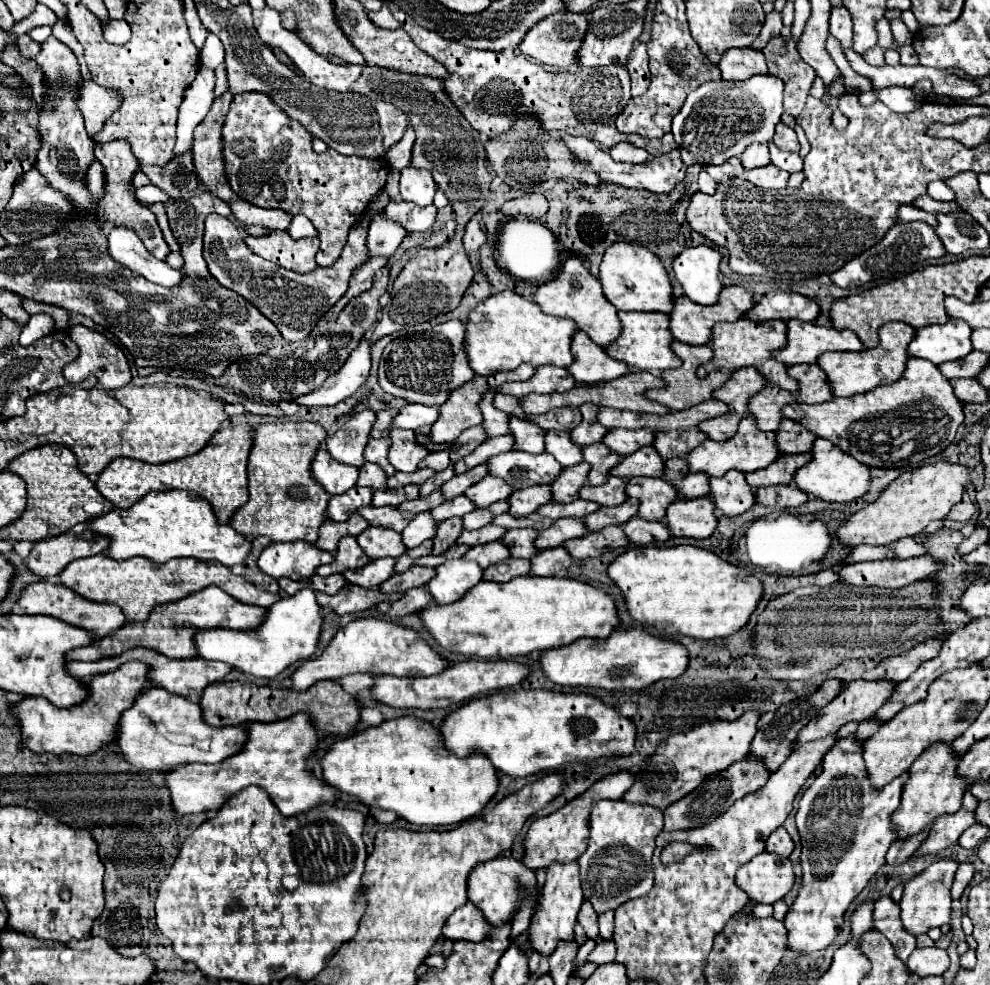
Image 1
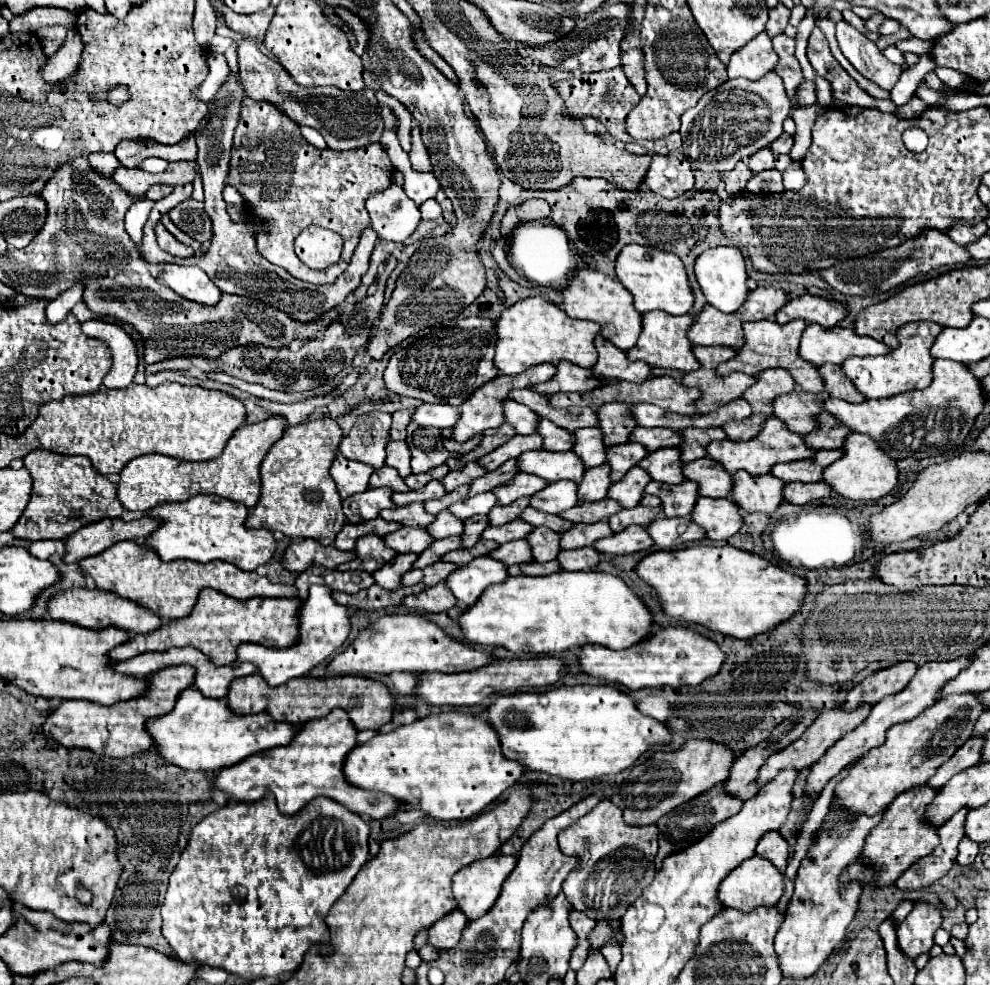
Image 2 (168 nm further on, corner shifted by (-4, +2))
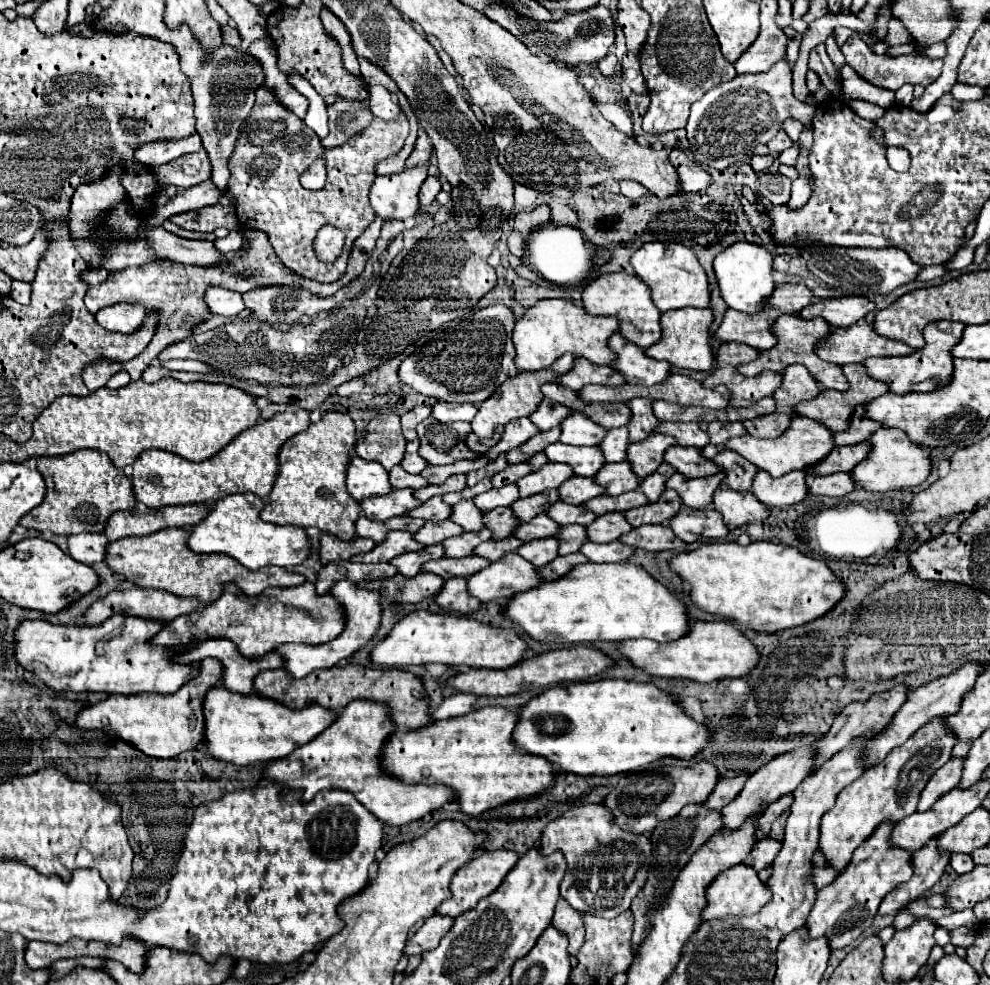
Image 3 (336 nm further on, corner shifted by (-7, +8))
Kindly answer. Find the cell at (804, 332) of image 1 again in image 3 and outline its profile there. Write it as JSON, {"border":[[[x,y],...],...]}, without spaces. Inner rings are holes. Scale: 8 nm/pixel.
{"border":[[[871,325],[833,329],[827,341],[817,347],[817,355],[835,365],[863,363],[869,357],[903,357],[911,353],[915,353],[915,349],[907,343],[881,337]]]}

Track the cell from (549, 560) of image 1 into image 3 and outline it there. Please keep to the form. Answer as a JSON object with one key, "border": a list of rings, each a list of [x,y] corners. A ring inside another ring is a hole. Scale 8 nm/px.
{"border":[[[589,541],[581,547],[581,553],[589,557],[591,563],[623,563],[635,553],[635,549],[627,547],[621,541],[611,541],[611,543],[601,543],[601,545]]]}

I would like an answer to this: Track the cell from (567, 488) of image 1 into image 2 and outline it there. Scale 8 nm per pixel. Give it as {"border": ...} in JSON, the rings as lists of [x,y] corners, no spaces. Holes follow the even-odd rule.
{"border":[[[598,465],[592,469],[586,469],[582,481],[578,483],[578,501],[600,501],[606,497],[606,491],[610,487],[610,467]]]}

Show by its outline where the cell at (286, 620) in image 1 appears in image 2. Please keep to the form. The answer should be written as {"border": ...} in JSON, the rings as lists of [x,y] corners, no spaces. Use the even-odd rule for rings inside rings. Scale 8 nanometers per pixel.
{"border":[[[312,585],[308,599],[302,601],[298,607],[298,641],[294,645],[274,649],[258,643],[244,643],[236,647],[236,657],[238,661],[250,661],[252,665],[256,665],[264,681],[276,687],[284,685],[294,677],[306,675],[312,667],[330,657],[346,641],[348,631],[350,631],[350,617],[346,613],[346,607],[332,601],[332,595],[326,585]]]}

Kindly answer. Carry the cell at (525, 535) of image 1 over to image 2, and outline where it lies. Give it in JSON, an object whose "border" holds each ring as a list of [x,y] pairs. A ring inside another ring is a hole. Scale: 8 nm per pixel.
{"border":[[[538,527],[526,535],[526,541],[532,549],[532,555],[536,561],[550,561],[560,551],[560,535],[548,527]]]}

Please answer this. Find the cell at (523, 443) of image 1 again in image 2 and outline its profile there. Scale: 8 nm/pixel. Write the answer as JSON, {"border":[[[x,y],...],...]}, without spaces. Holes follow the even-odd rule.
{"border":[[[540,419],[536,425],[536,433],[544,441],[544,451],[568,451],[572,447],[572,433],[556,427],[548,419]]]}

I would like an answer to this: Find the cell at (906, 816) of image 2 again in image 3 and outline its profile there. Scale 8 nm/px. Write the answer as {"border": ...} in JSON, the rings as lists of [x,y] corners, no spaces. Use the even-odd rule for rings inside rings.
{"border":[[[883,823],[879,825],[879,831],[871,835],[855,853],[847,869],[827,887],[817,891],[815,905],[807,917],[807,937],[817,939],[817,937],[827,937],[829,947],[843,949],[845,945],[853,943],[859,939],[873,923],[873,917],[883,901],[883,897],[893,891],[899,883],[905,883],[911,879],[913,869],[911,869],[911,855],[903,849],[891,847],[889,845],[889,835],[891,835],[893,823]]]}

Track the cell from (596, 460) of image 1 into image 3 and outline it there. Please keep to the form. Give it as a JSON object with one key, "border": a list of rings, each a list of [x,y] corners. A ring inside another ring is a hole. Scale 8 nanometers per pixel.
{"border":[[[653,433],[651,437],[647,437],[641,443],[631,443],[627,449],[627,461],[631,461],[633,471],[645,479],[647,475],[655,473],[657,467],[663,463],[663,453],[675,445],[675,439],[661,435],[661,433]]]}

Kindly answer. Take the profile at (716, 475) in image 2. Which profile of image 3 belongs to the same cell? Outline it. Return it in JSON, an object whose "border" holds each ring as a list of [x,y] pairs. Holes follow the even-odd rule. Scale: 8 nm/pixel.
{"border":[[[721,451],[715,459],[713,459],[717,465],[723,467],[725,471],[725,485],[729,489],[735,489],[735,491],[749,491],[751,489],[751,483],[753,483],[753,477],[757,475],[757,467],[747,463],[747,459],[735,455],[735,451]]]}

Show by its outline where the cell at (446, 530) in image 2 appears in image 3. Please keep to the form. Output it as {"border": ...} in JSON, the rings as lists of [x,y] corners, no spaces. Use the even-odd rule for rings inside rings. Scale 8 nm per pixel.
{"border":[[[461,501],[453,507],[451,521],[459,523],[465,531],[481,531],[485,527],[483,523],[483,511],[475,507],[473,501]]]}

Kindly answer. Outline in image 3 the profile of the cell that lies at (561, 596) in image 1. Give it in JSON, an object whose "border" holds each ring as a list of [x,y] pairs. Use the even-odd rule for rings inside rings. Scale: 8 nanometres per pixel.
{"border":[[[633,563],[577,565],[555,583],[543,583],[533,591],[515,595],[505,607],[505,615],[533,639],[541,643],[559,641],[561,645],[627,641],[639,637],[667,643],[681,639],[689,629],[685,603]]]}

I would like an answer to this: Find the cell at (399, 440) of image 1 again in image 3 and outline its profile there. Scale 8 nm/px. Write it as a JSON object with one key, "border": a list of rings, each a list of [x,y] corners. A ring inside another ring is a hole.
{"border":[[[427,417],[423,423],[417,425],[417,435],[421,439],[419,455],[433,465],[477,459],[477,455],[465,443],[469,433],[469,423],[439,423],[437,419]]]}

